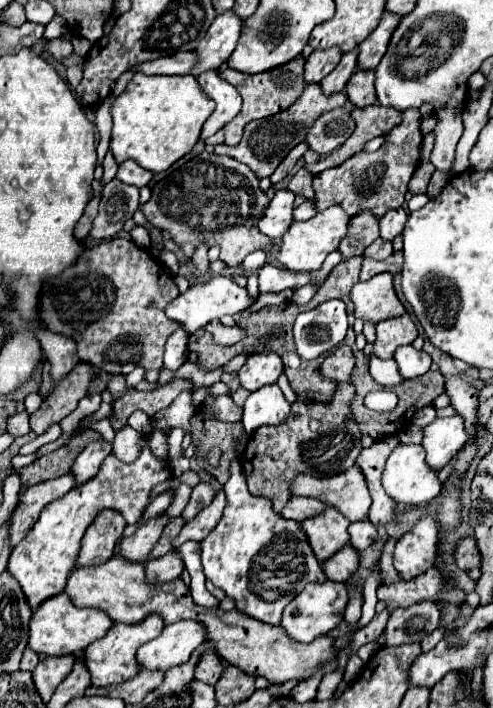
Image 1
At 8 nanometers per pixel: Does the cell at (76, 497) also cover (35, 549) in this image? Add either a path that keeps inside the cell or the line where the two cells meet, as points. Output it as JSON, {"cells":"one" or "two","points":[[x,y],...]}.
{"cells":"one","points":[[37,541]]}

